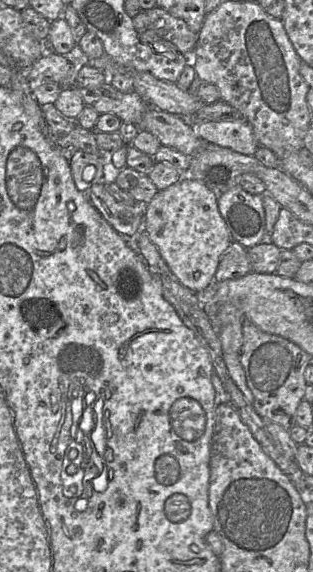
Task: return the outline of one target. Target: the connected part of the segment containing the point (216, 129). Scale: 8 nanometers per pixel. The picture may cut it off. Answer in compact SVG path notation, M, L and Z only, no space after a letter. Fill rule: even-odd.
M246 120L207 121L192 124L206 143L217 144L235 152L254 156L259 144L251 125Z

